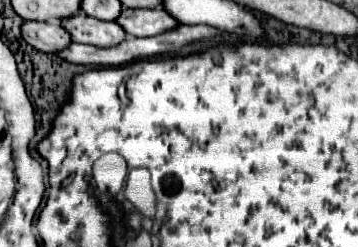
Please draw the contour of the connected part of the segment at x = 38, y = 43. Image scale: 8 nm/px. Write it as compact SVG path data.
M55 20L47 22L25 22L23 24L23 38L41 52L61 52L73 40L69 32Z

